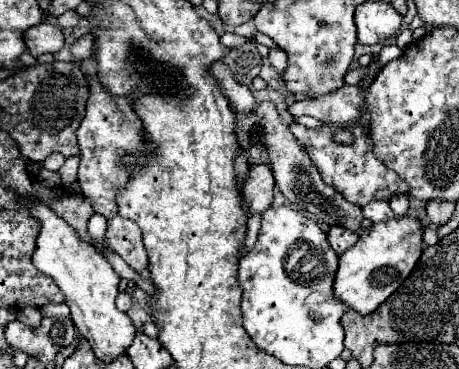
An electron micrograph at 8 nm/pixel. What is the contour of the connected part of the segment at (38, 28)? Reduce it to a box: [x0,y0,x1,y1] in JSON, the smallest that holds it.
[24,22,64,56]

